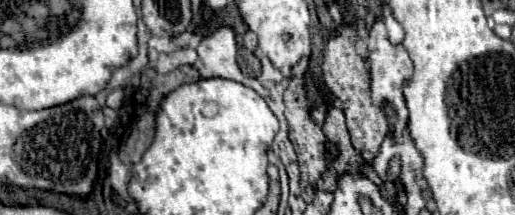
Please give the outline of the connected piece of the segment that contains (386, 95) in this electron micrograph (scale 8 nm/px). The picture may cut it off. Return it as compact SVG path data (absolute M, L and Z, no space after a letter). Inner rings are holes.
M374 17L374 20L369 21L367 29L368 35L365 42L368 49L367 63L370 69L371 98L377 107L381 107L384 102L394 107L398 120L393 125L393 134L394 137L402 137L407 128L409 115L408 109L406 109L406 101L404 101L404 83L410 81L414 67L412 67L412 61L410 61L404 45L392 45L388 41L388 33L386 33L384 21L380 17Z

